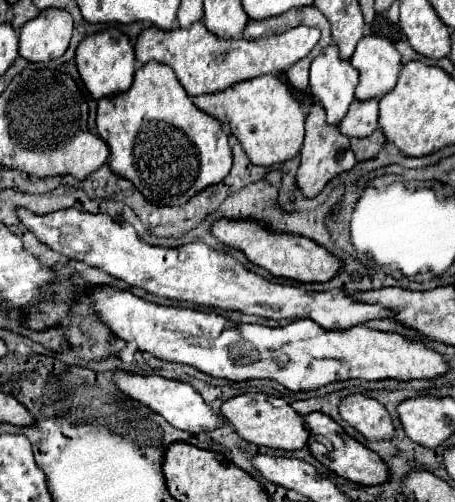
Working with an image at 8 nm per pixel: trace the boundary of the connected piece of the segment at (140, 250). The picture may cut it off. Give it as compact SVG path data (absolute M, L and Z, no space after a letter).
M16 208L16 216L42 244L54 252L94 266L130 286L142 288L148 294L194 302L200 306L238 310L244 314L264 316L272 320L280 318L310 318L322 328L340 330L356 324L364 324L374 318L388 318L390 312L380 306L354 302L342 290L336 292L306 292L296 286L274 284L250 270L246 270L232 256L212 250L202 242L182 244L178 248L150 246L144 242L134 226L124 220L114 220L108 214L90 214L76 208L64 208L48 214L34 214L28 208Z

